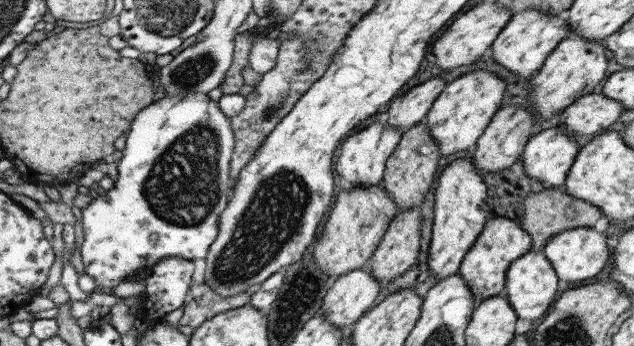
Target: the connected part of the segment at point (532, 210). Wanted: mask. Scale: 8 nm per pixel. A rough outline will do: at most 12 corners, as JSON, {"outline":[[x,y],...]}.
{"outline":[[560,186],[524,197],[522,230],[540,252],[551,236],[601,216]]}

